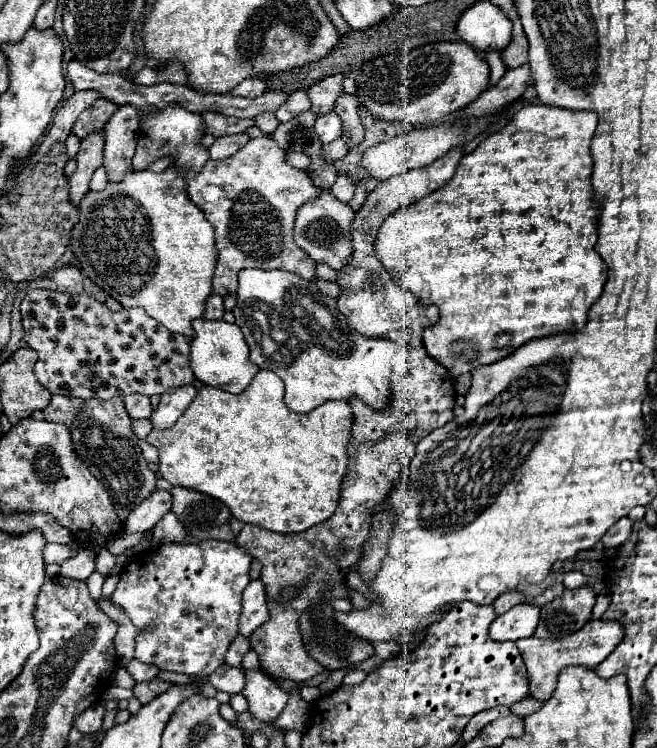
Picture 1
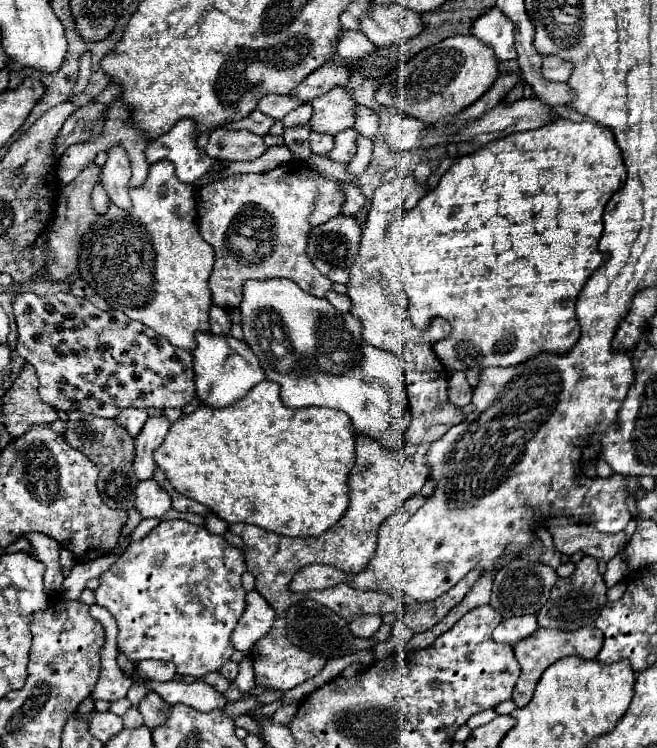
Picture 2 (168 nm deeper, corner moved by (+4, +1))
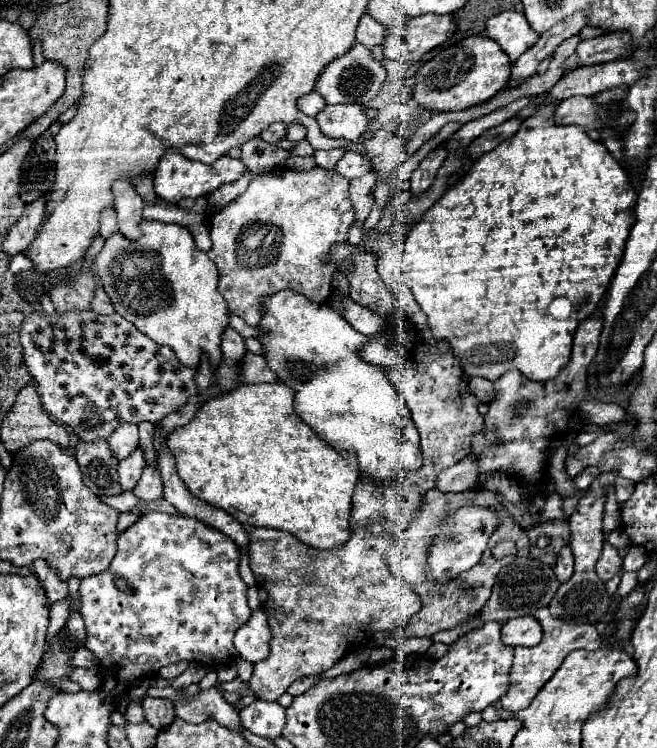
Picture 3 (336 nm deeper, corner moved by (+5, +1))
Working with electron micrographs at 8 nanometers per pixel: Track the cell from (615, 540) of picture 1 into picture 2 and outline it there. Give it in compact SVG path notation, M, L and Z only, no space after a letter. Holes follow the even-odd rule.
M552 520L550 522L550 532L554 538L556 548L562 554L574 554L582 550L584 554L592 558L604 558L606 562L620 554L626 546L626 534L616 532L616 534L604 534L588 526L572 524L568 520Z

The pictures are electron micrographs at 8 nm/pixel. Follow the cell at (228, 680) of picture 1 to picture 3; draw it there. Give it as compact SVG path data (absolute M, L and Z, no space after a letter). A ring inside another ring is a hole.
M213 686L209 690L201 690L193 698L186 699L181 689L177 688L149 688L147 696L153 698L167 698L175 706L176 717L192 724L201 724L207 718L217 720L219 724L231 728L233 732L241 732L239 728L239 712L225 702L223 694Z

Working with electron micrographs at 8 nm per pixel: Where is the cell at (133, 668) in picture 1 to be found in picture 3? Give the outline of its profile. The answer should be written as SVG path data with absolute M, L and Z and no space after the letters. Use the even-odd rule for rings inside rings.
M177 662L177 664L171 664L171 666L167 666L167 668L161 668L161 670L159 670L159 676L167 678L167 680L173 680L173 678L177 678L179 674L183 674L187 666L189 666L187 662Z

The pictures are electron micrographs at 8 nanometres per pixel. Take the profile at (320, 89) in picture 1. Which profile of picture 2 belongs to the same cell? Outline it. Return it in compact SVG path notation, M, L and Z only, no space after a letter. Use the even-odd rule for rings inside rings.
M334 86L328 94L314 98L312 102L312 130L336 134L354 124L354 100L348 96L346 88Z

